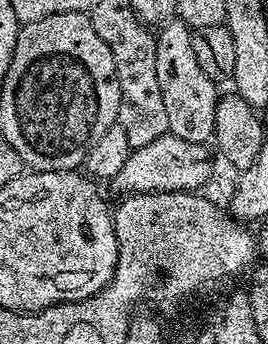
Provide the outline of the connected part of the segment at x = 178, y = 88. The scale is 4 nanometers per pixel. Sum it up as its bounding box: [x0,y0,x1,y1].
[156,18,218,144]

